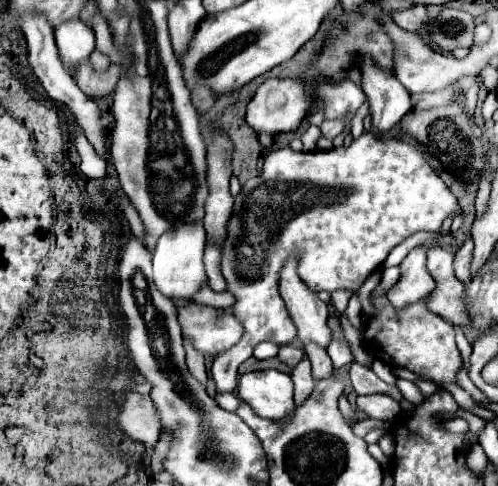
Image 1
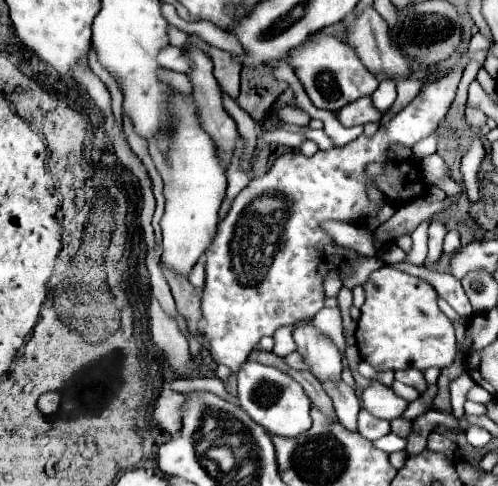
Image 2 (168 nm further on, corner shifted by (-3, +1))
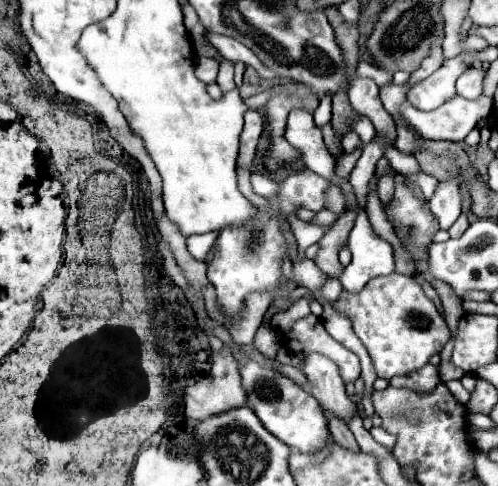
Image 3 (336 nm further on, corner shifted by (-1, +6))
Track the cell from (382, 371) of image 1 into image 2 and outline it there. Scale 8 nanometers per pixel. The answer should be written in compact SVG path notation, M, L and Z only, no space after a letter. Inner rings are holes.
M394 381L394 383L392 384L392 389L394 390L394 393L398 395L398 397L402 397L402 399L406 399L408 403L420 397L420 393L418 393L416 389L412 389L412 387L408 387L408 385L404 385L404 383L400 383L400 381Z

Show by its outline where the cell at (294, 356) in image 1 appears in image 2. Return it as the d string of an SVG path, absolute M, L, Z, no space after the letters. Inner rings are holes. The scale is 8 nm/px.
M294 325L290 327L280 327L276 333L274 333L274 353L280 355L280 357L286 357L288 353L296 351L296 343L294 343L294 337L292 337L292 329Z

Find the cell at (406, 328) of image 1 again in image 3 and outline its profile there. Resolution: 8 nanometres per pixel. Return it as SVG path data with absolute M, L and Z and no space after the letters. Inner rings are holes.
M388 274L372 278L362 292L344 292L334 306L348 314L356 336L366 346L378 378L392 378L422 368L450 340L448 324L412 276Z

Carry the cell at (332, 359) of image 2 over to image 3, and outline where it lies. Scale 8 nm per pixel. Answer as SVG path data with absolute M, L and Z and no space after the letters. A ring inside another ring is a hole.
M308 352L304 362L304 374L310 382L314 398L322 404L322 408L348 422L350 416L356 412L356 406L344 392L340 368L330 358L318 352Z

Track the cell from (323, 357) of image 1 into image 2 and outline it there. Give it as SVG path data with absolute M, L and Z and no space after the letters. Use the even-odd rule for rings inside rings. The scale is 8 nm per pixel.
M340 381L338 385L324 383L324 389L334 401L334 409L336 409L338 421L344 423L346 429L352 429L356 433L358 431L356 419L358 419L358 411L360 411L360 401L358 401L354 389L348 387L344 381Z

